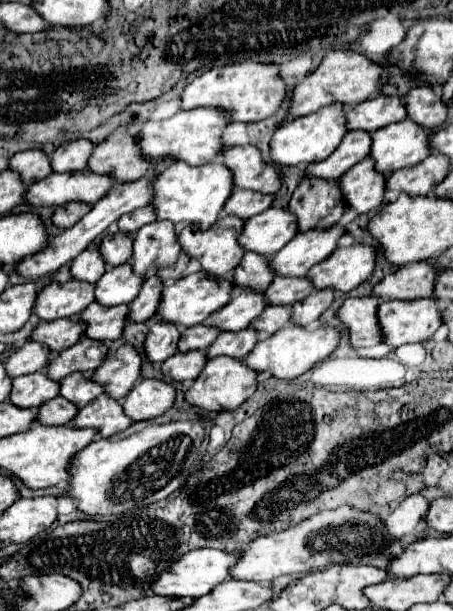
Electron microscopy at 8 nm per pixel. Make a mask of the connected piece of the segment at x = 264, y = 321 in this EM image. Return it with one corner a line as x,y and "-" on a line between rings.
269,306
259,318
251,322
251,326
259,330
261,336
271,336
291,320
291,314
291,306

